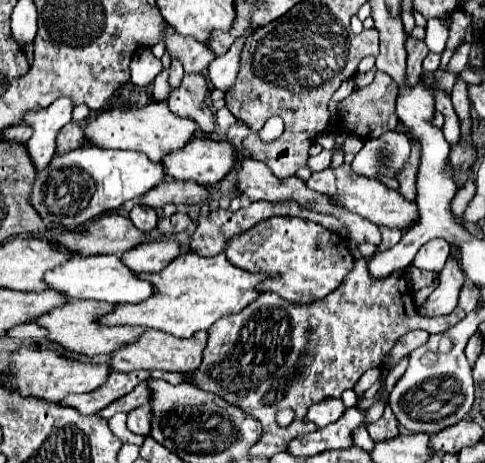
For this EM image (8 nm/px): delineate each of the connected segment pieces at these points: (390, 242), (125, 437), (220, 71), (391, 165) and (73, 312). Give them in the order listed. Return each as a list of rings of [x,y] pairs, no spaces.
[[[380,226],[379,229],[382,232],[382,244],[378,245],[375,255],[380,254],[382,250],[392,248],[402,238],[402,230],[400,228],[384,228],[384,226]]]
[[[116,414],[116,416],[112,416],[108,422],[110,422],[110,430],[112,430],[122,442],[132,442],[132,444],[136,444],[136,446],[142,444],[144,438],[132,434],[132,432],[126,428],[126,414]]]
[[[246,28],[230,46],[230,50],[224,56],[218,56],[210,66],[208,66],[208,78],[214,88],[220,88],[228,92],[236,82],[236,76],[240,72],[240,52],[248,40],[248,36],[254,32],[254,28]]]
[[[388,130],[378,138],[366,140],[362,150],[352,160],[352,170],[366,178],[396,178],[410,158],[412,142],[406,132]]]
[[[70,300],[62,308],[56,308],[56,310],[48,312],[48,314],[36,318],[34,322],[48,328],[50,340],[54,340],[58,346],[94,358],[94,356],[110,354],[112,350],[118,350],[118,348],[138,340],[142,336],[142,332],[146,332],[146,328],[142,328],[142,326],[104,326],[104,324],[100,324],[100,318],[104,314],[110,314],[114,308],[116,308],[116,304],[110,304],[110,302],[78,302],[78,300]]]

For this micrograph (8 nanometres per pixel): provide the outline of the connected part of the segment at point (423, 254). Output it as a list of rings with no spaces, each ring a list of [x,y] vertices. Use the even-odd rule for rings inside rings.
[[[434,238],[434,240],[426,242],[426,244],[418,250],[418,254],[416,254],[412,266],[420,268],[420,270],[440,272],[440,270],[444,268],[446,260],[448,260],[448,254],[450,254],[450,244],[448,244],[444,238]]]

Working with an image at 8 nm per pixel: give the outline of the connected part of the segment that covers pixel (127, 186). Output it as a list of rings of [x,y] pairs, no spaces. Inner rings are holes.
[[[86,146],[54,156],[52,162],[36,176],[30,202],[44,220],[56,222],[64,228],[76,228],[92,218],[120,208],[126,200],[140,198],[146,190],[152,190],[164,180],[164,166],[152,162],[142,152]]]

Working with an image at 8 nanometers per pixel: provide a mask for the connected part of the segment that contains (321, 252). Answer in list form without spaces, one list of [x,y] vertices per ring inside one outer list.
[[[290,216],[268,218],[266,222],[254,226],[254,230],[234,236],[232,242],[228,242],[224,254],[234,266],[242,270],[264,272],[270,276],[270,280],[258,286],[258,290],[276,292],[294,304],[310,304],[334,292],[356,262],[346,238],[326,230],[316,222]]]

